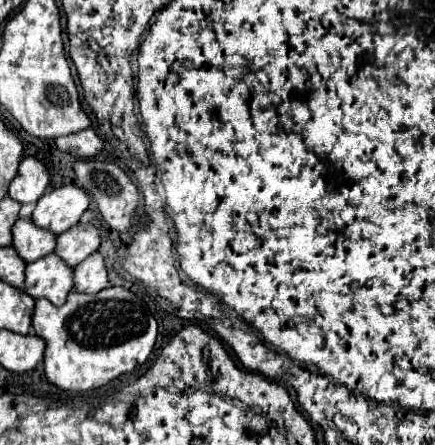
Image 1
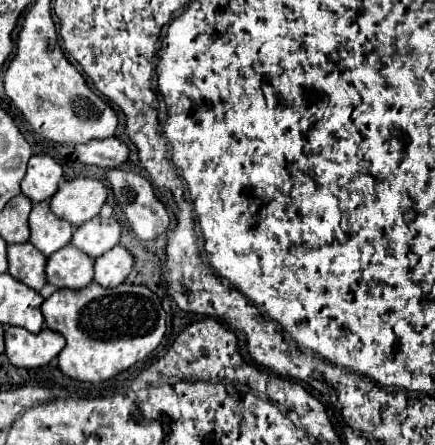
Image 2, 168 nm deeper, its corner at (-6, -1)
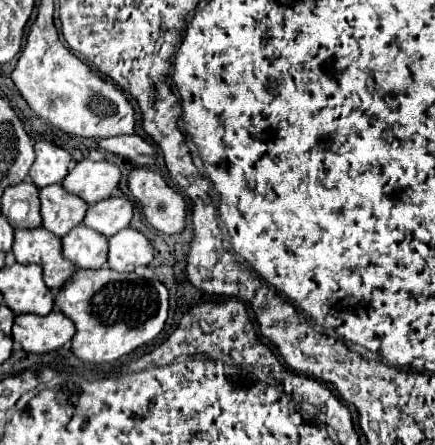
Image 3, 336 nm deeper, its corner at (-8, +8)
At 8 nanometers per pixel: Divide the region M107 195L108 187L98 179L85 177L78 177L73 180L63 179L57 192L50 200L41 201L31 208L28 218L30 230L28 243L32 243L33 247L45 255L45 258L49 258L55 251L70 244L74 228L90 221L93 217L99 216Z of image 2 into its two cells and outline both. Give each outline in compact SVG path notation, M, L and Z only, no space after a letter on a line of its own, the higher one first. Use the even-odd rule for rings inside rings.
M63 179L57 192L49 200L50 211L76 228L99 216L107 195L108 187L98 179Z
M49 200L33 205L28 218L32 243L39 252L49 258L58 249L65 248L71 242L74 228L65 219L59 219L50 211Z

